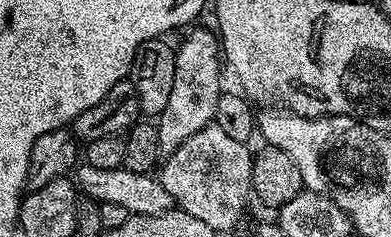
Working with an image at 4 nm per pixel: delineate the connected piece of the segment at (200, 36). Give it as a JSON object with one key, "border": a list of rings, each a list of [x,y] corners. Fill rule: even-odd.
{"border":[[[194,27],[189,37],[175,51],[175,82],[171,86],[171,98],[166,108],[161,111],[157,133],[162,153],[168,154],[179,150],[191,134],[197,134],[208,124],[213,123],[215,106],[223,91],[221,85],[221,68],[223,69],[223,53],[218,37],[205,28]]]}

